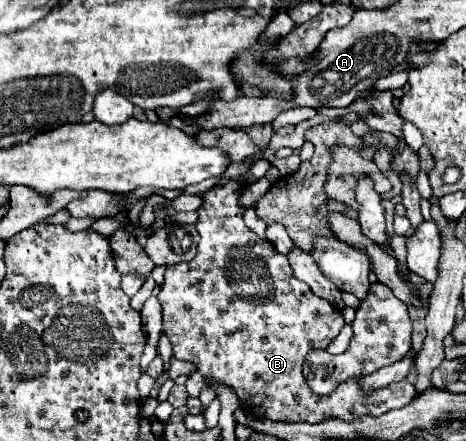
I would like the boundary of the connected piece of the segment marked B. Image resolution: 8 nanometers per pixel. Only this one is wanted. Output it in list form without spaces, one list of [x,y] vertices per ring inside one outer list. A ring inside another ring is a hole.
[[[228,181],[226,185],[216,185],[210,191],[200,193],[202,205],[196,211],[196,229],[200,233],[198,253],[192,261],[176,263],[166,269],[158,301],[164,315],[164,333],[172,341],[174,357],[192,361],[206,379],[232,387],[240,399],[240,405],[244,409],[250,409],[252,415],[268,417],[274,421],[320,423],[328,419],[340,419],[350,423],[366,415],[380,417],[386,411],[408,405],[414,399],[416,391],[406,381],[394,382],[372,393],[364,393],[358,387],[356,379],[346,381],[326,397],[314,395],[310,391],[302,375],[304,353],[308,353],[310,349],[326,349],[330,341],[340,333],[344,321],[334,305],[330,305],[322,297],[316,297],[308,285],[294,277],[286,257],[278,253],[268,239],[258,237],[244,225],[244,207],[240,205],[244,189],[246,187],[242,183]]]

